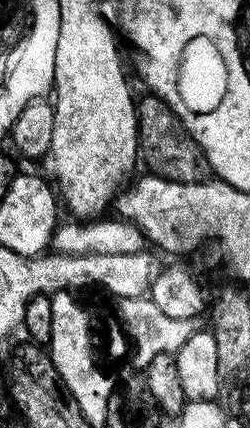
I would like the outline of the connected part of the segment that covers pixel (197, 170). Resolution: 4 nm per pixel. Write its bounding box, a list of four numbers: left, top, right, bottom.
[136,92,212,185]

